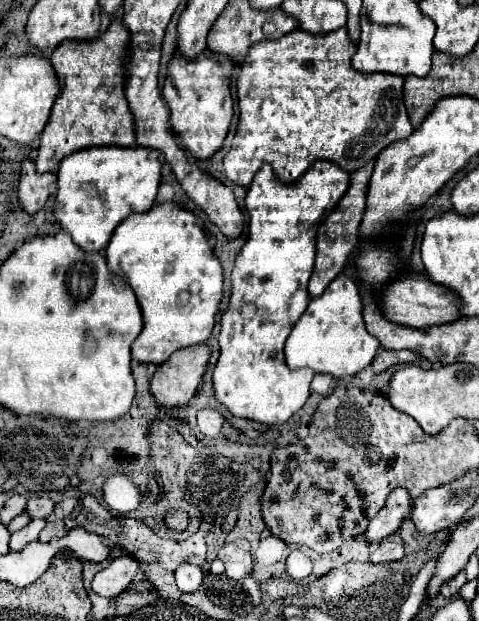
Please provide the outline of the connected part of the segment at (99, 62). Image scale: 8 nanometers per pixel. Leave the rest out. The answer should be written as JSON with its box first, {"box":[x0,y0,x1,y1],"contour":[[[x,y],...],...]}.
{"box":[36,19,134,173],"contour":[[[114,19],[100,39],[92,43],[60,43],[50,57],[56,71],[60,93],[54,101],[50,119],[40,135],[36,157],[38,173],[56,171],[58,163],[70,153],[102,145],[134,145],[134,117],[124,97],[124,57],[128,31]]]}

